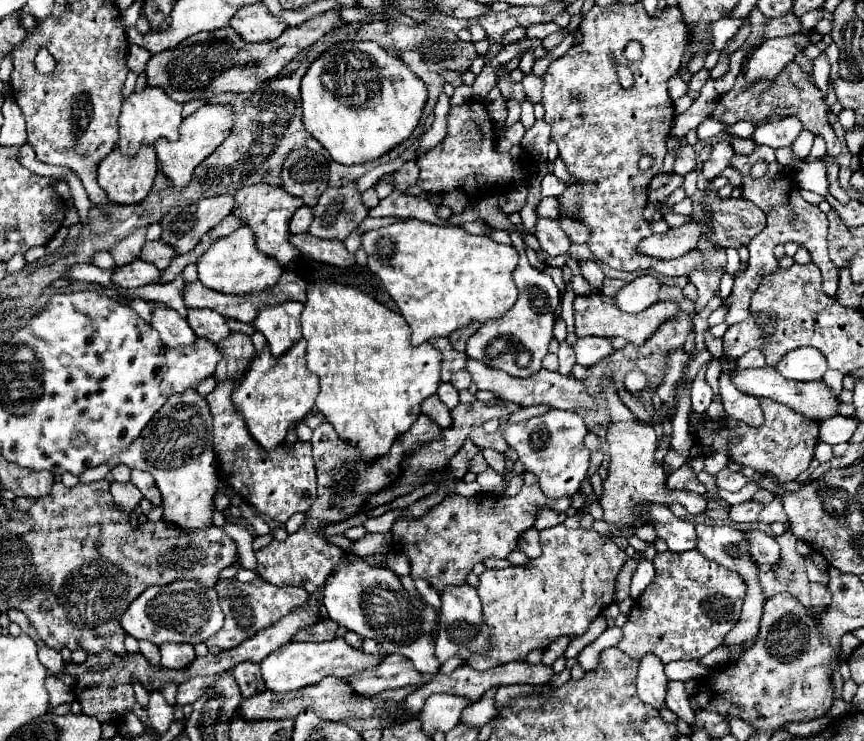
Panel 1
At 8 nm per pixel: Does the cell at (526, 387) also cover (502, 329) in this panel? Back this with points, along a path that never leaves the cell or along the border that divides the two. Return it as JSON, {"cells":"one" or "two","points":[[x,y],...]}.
{"cells":"two","points":[[470,359],[478,360],[491,368],[503,370],[503,372],[507,372],[507,374],[517,378],[528,378],[531,374],[541,370],[542,367]]}

